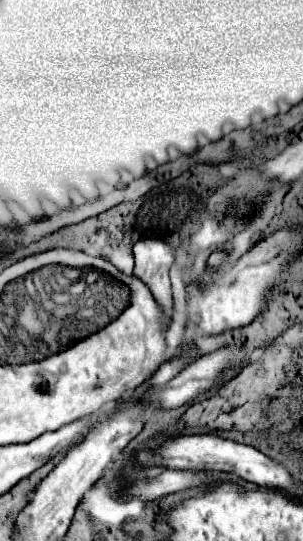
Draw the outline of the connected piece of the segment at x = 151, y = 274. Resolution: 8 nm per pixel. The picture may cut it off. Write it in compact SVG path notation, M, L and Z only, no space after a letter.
M147 238L139 240L133 248L135 252L135 270L133 276L141 278L145 286L149 286L153 298L161 306L165 318L171 316L173 298L171 298L171 282L169 282L169 268L173 264L173 250L169 244Z

